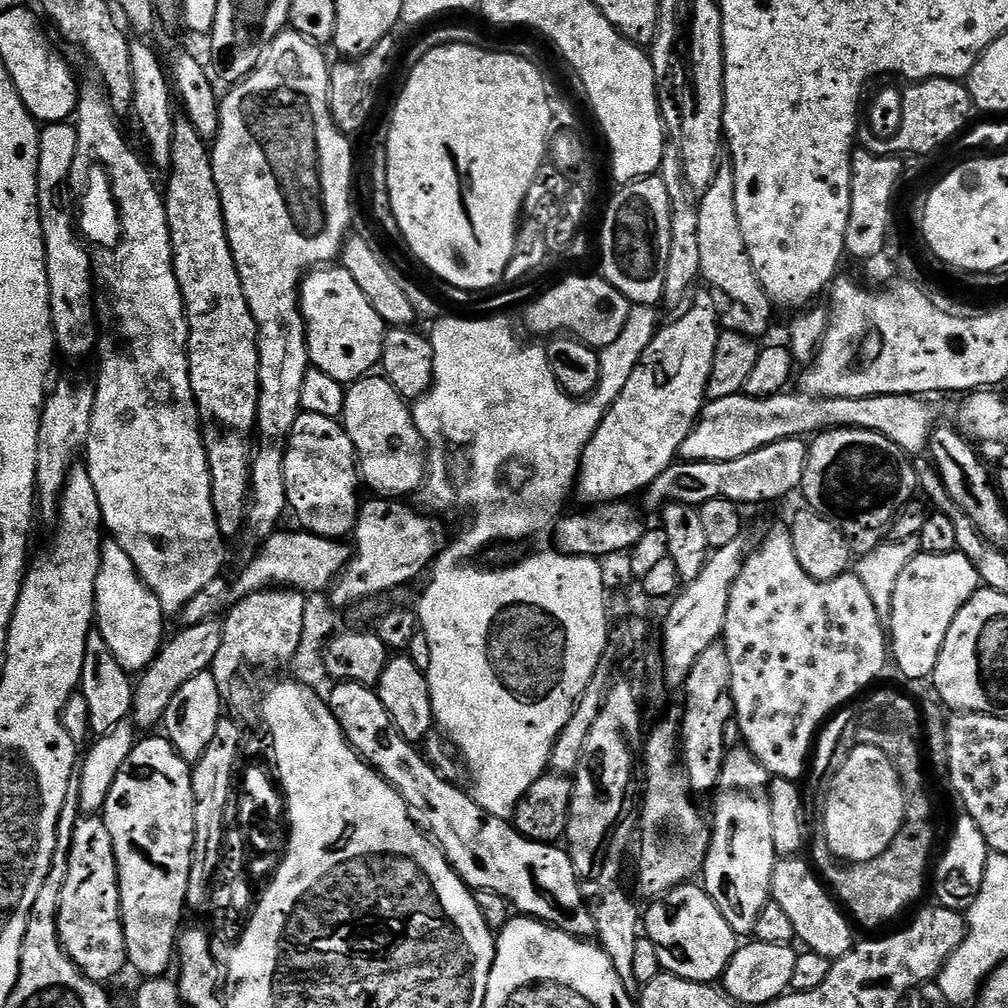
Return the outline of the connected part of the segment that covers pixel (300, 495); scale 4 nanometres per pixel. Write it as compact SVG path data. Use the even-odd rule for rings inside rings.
M301 411L298 422L294 422L292 437L288 443L288 453L284 463L286 470L286 494L291 515L300 519L299 527L316 536L344 538L355 529L356 518L360 514L362 495L362 477L358 471L356 447L350 440L350 434L340 420L331 420L322 414L310 414Z

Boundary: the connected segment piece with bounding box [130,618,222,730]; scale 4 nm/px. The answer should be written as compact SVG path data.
M219 619L198 622L198 626L181 627L176 637L169 639L160 652L150 662L150 666L139 673L134 684L134 702L130 717L137 729L152 728L161 723L166 714L166 706L199 672L209 671L214 662L214 654L218 654L218 646L222 646L222 624Z

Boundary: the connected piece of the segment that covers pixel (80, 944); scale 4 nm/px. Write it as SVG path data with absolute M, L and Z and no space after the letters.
M81 815L80 821L74 826L66 882L62 886L56 921L60 944L64 947L65 954L74 962L74 966L78 966L86 979L94 981L95 984L107 985L108 980L114 979L123 968L129 967L124 927L120 921L120 883L114 858L114 838L110 838L110 830L106 830L103 815Z

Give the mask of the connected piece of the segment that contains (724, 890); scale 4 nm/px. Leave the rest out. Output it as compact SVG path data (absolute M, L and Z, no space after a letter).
M739 746L727 753L720 777L714 789L716 801L712 804L710 823L712 837L708 853L702 869L702 887L709 898L718 906L722 918L736 932L737 937L748 938L756 931L758 914L770 903L772 894L772 875L778 863L774 850L774 830L770 823L770 794L768 786L770 777L765 768L754 758L754 754L746 746Z

